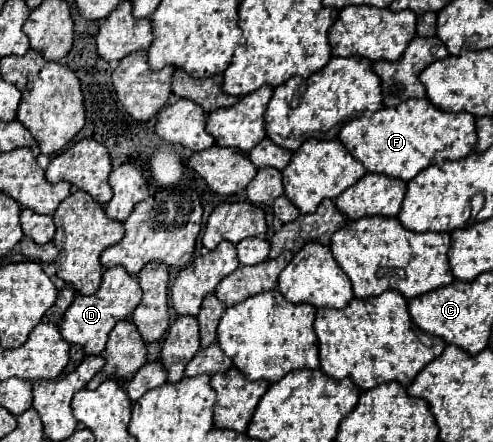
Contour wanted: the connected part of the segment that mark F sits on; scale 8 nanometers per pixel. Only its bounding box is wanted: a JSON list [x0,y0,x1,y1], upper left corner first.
[338,99,476,181]

